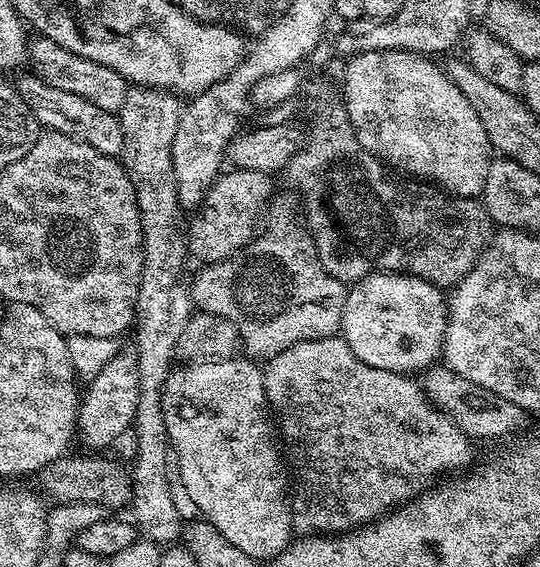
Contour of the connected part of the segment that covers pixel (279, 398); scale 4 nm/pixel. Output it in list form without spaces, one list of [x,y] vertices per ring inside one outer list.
[[[341,336],[304,340],[284,348],[265,363],[262,379],[292,475],[290,515],[299,535],[344,534],[373,524],[443,476],[465,471],[473,463],[475,443],[470,435],[430,401],[413,377],[364,364]]]

